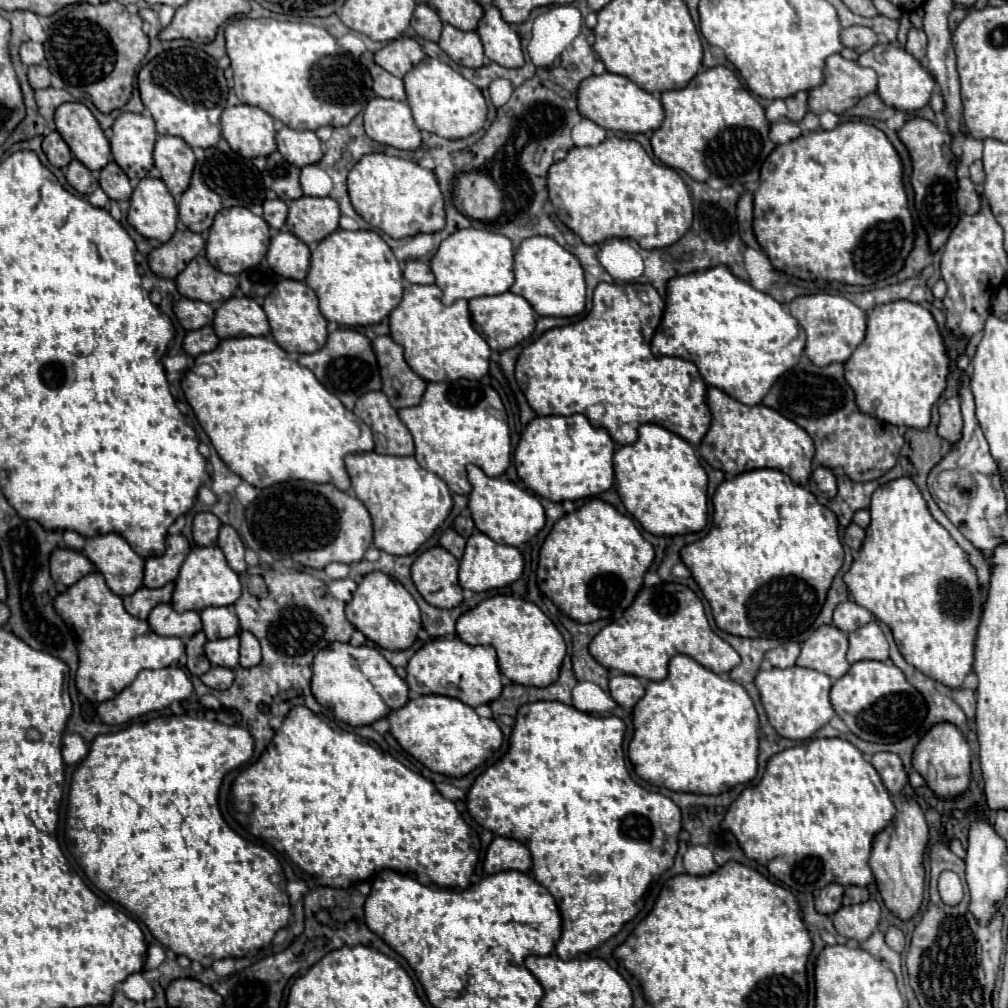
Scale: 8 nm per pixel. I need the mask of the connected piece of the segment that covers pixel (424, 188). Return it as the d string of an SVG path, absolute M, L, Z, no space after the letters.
M365 154L349 172L347 176L347 188L349 188L349 198L357 214L371 224L377 230L383 230L391 238L405 238L405 236L415 236L421 232L433 234L439 232L445 226L445 208L443 208L443 194L439 190L437 178L431 170L421 168L417 162L403 160L397 156L387 156L387 154Z

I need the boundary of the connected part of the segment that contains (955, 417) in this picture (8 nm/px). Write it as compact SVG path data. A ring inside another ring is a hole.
M951 396L939 404L937 432L941 438L945 438L947 442L953 444L961 436L961 426L963 426L963 418L961 418L961 410L959 410L959 398Z

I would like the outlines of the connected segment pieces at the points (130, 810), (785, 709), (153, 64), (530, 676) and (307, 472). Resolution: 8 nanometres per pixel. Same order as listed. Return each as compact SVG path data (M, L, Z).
M187 714L181 716L161 716L145 722L145 724L131 724L129 728L115 732L115 734L101 734L91 742L87 758L77 766L73 772L73 782L69 790L69 820L67 820L67 834L73 842L73 858L79 862L79 866L85 870L87 878L105 892L113 902L121 904L125 910L135 914L139 920L145 922L149 932L171 952L177 956L183 954L189 960L199 962L203 968L209 968L215 960L221 958L243 958L251 950L265 948L271 944L277 930L287 926L291 916L291 904L289 896L285 892L287 880L285 874L277 862L277 858L263 850L261 846L255 846L241 836L237 836L223 820L219 806L217 806L217 794L221 780L227 772L233 768L245 764L253 754L253 738L251 734L241 726L223 726L221 722L211 722L205 717L192 717Z
M797 666L783 668L783 670L781 668L761 670L755 678L755 686L759 690L761 704L765 708L769 724L783 738L807 740L835 714L829 702L829 690L833 686L833 680L817 670L797 668Z
M193 46L167 50L139 70L137 84L141 102L151 112L159 136L179 136L191 148L211 148L219 142L219 116L227 102L227 80L215 58Z
M493 596L461 614L455 624L457 638L469 646L489 644L497 650L501 674L523 686L549 686L557 680L565 656L565 642L555 624L533 604L513 596Z
M241 336L221 340L215 350L197 356L194 362L194 370L187 370L178 380L201 428L229 470L255 488L287 480L307 480L333 482L339 490L349 490L351 480L343 458L351 452L371 452L375 448L373 434L361 418L349 412L337 396L321 386L315 374L301 366L295 356L287 354L267 336Z

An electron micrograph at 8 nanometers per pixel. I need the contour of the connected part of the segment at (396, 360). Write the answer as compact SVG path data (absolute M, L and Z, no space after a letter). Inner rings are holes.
M377 336L373 342L377 364L381 372L383 392L387 394L393 408L417 406L423 398L427 382L419 378L403 360L403 350L391 340L391 336Z

